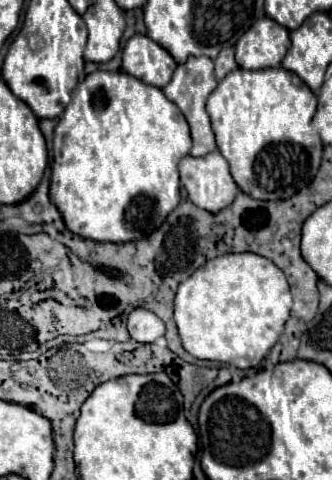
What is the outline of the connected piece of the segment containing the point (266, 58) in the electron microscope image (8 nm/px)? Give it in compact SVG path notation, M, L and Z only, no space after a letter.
M263 16L237 40L235 58L247 70L279 66L289 44L289 30L269 16Z

